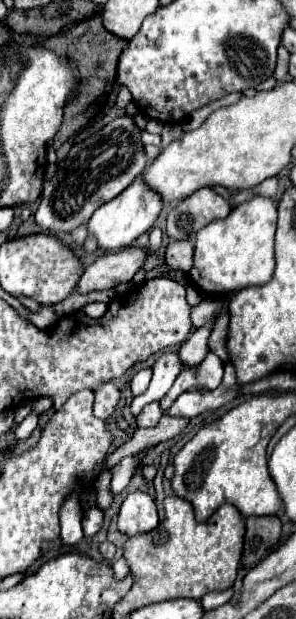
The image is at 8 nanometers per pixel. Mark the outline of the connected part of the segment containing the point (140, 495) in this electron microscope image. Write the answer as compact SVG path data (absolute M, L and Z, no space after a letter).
M132 492L120 506L118 530L126 536L148 532L158 526L156 502L146 492Z

